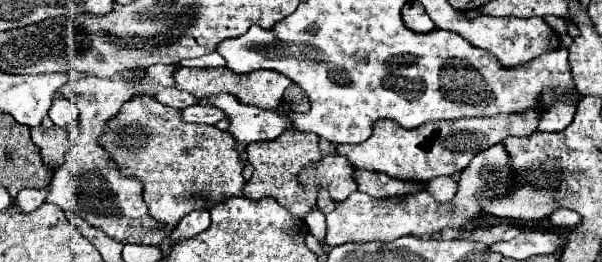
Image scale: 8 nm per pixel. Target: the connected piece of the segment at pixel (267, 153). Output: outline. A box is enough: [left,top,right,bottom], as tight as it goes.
[244,131,322,219]

